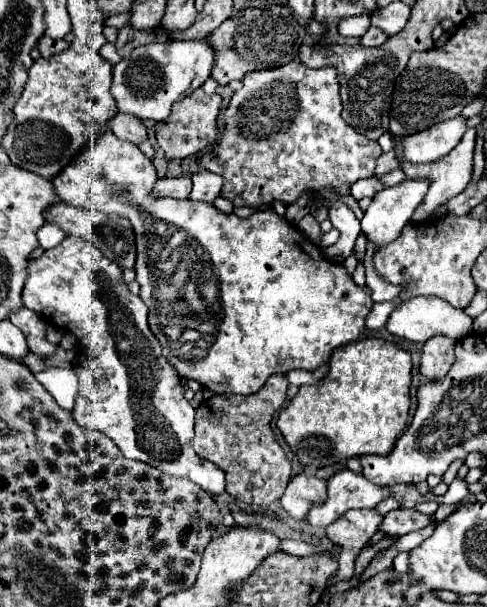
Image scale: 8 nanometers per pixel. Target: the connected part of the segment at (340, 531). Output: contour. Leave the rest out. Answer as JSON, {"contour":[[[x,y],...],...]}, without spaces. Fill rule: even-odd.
{"contour":[[[348,510],[336,522],[326,526],[326,536],[334,545],[342,546],[339,568],[330,581],[328,589],[339,581],[349,581],[354,573],[355,560],[360,548],[378,532],[382,516],[376,510]]]}

